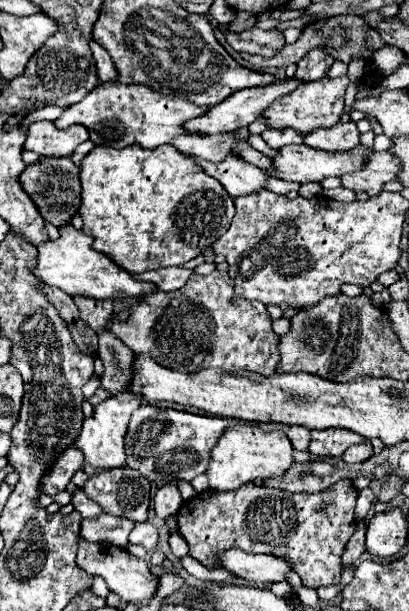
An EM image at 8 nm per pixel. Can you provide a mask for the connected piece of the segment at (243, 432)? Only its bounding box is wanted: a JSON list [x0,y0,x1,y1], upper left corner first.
[208,426,292,490]

